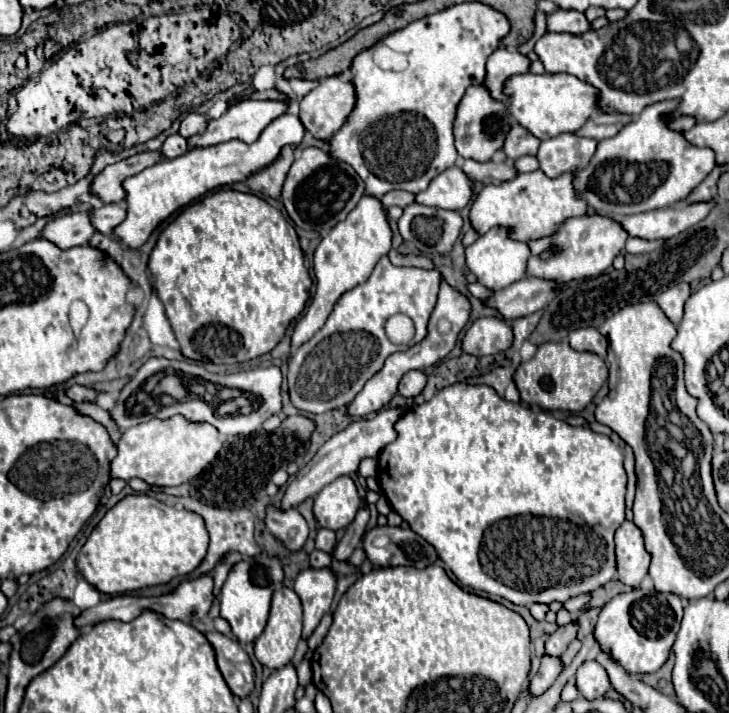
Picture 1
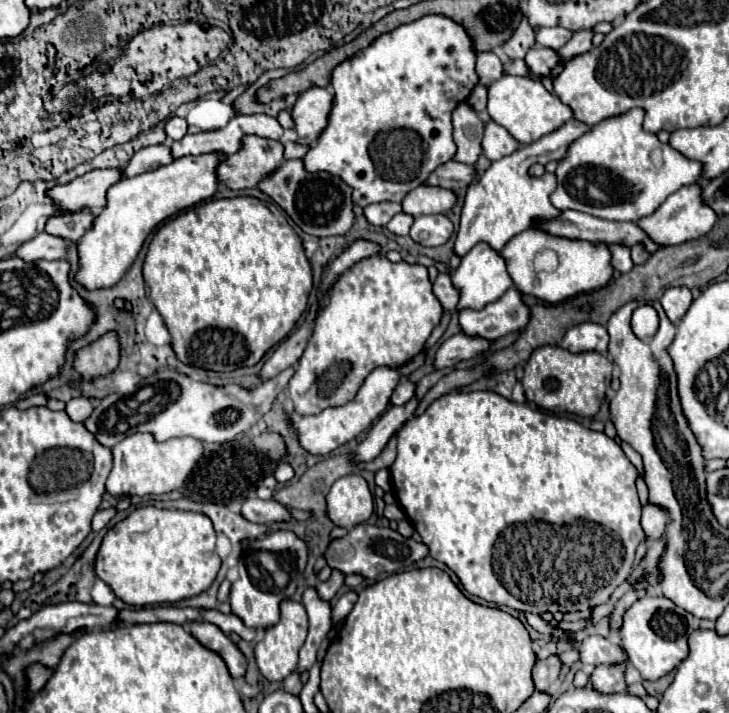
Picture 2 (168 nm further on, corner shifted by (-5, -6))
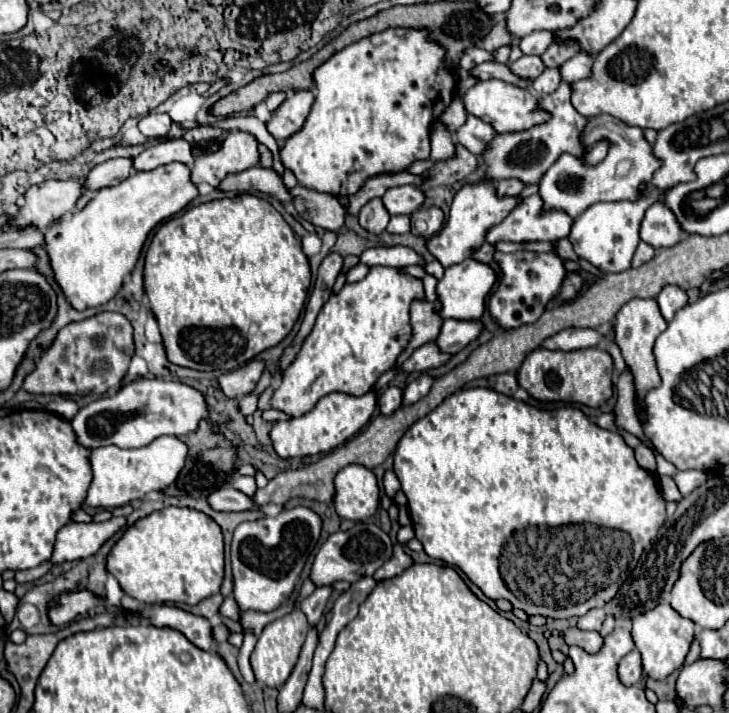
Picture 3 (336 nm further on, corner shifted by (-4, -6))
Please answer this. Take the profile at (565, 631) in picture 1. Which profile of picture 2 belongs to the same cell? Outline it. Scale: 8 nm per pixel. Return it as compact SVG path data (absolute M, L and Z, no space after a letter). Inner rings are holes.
M551 655L549 659L537 661L535 669L533 669L533 681L535 681L535 689L539 691L547 691L559 677L561 671L561 659L559 655Z

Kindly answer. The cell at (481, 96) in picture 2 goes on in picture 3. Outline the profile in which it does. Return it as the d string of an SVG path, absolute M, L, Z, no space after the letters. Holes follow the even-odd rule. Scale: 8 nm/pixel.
M454 99L446 109L444 109L444 115L440 115L438 123L442 123L444 127L448 127L450 133L456 133L466 121L466 109L462 105L460 99Z

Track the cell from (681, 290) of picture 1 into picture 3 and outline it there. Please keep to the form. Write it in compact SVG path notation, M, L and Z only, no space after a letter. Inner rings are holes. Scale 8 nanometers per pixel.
M668 285L668 287L664 287L664 289L660 291L660 295L656 297L656 301L658 301L658 305L660 305L662 317L664 317L666 321L670 321L670 319L676 315L676 311L682 309L682 307L688 303L688 295L684 293L684 289Z

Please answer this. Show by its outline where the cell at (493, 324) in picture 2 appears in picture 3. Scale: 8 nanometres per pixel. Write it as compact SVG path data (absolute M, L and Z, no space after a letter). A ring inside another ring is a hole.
M446 319L440 327L440 333L434 339L434 343L442 353L454 355L454 353L462 351L472 339L476 339L480 335L480 329L482 329L482 325L474 323L474 321Z

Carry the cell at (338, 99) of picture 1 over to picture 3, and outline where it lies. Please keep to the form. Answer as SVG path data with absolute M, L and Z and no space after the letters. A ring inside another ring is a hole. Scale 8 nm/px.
M294 91L276 111L272 111L266 129L276 141L284 141L304 125L312 103L314 95L310 91Z

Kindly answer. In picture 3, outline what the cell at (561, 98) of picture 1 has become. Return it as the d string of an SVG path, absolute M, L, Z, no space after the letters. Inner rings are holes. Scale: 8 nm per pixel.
M500 79L478 81L474 87L470 87L464 93L462 101L464 101L464 107L470 115L480 117L488 125L492 125L496 133L506 133L506 131L514 133L514 131L530 129L530 127L546 123L550 119L550 115L546 111L538 109L538 99L530 91L520 89L516 85L510 85L510 83L504 83Z

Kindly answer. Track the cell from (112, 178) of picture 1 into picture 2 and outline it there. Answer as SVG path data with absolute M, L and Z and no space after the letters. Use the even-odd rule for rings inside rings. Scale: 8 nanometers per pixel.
M99 169L77 177L67 185L57 185L49 191L49 197L63 211L81 211L85 207L93 211L105 209L105 195L113 183L121 181L121 169Z

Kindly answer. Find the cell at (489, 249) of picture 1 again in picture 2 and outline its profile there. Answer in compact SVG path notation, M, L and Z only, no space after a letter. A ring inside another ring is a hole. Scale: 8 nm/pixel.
M477 243L461 261L461 265L455 269L455 273L451 275L455 287L461 291L461 299L459 299L459 309L481 309L487 303L497 301L511 285L513 279L507 273L507 263L505 259L501 259L501 255L497 251L493 251L489 247L489 243Z

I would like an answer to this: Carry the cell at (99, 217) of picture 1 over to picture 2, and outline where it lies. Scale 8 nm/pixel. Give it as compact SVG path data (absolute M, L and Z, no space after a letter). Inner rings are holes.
M69 213L69 215L61 215L61 217L51 217L47 221L45 231L51 235L59 235L67 241L79 241L81 235L85 235L85 231L89 231L89 227L93 227L93 219L97 215L95 213Z

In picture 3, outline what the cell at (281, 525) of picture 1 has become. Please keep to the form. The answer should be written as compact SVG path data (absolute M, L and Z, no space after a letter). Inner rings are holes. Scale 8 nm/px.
M228 485L214 489L206 499L208 499L208 505L216 511L244 511L244 509L254 507L254 503L248 495L236 491Z

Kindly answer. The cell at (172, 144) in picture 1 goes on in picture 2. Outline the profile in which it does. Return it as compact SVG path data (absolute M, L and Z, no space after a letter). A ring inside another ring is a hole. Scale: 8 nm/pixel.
M155 145L155 147L145 147L137 151L131 159L131 163L123 169L125 177L133 177L139 173L147 173L153 169L159 169L161 165L167 165L173 161L173 155L169 155L169 145Z

